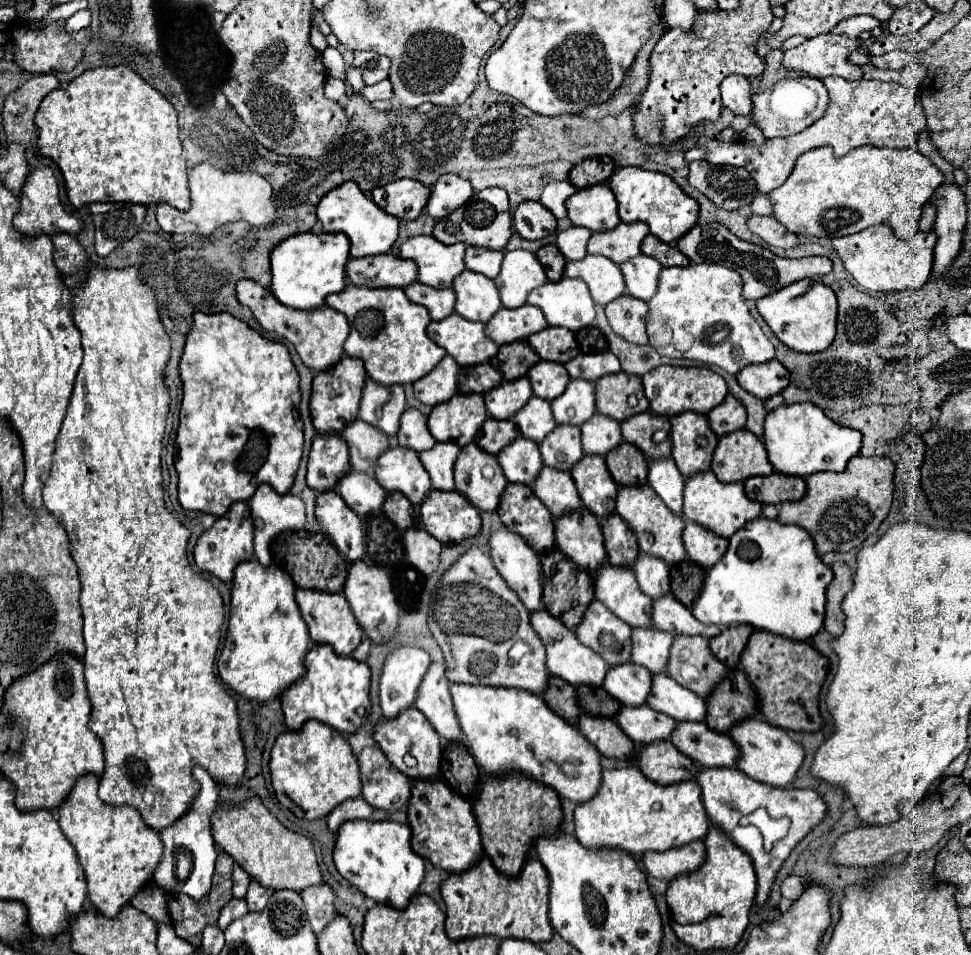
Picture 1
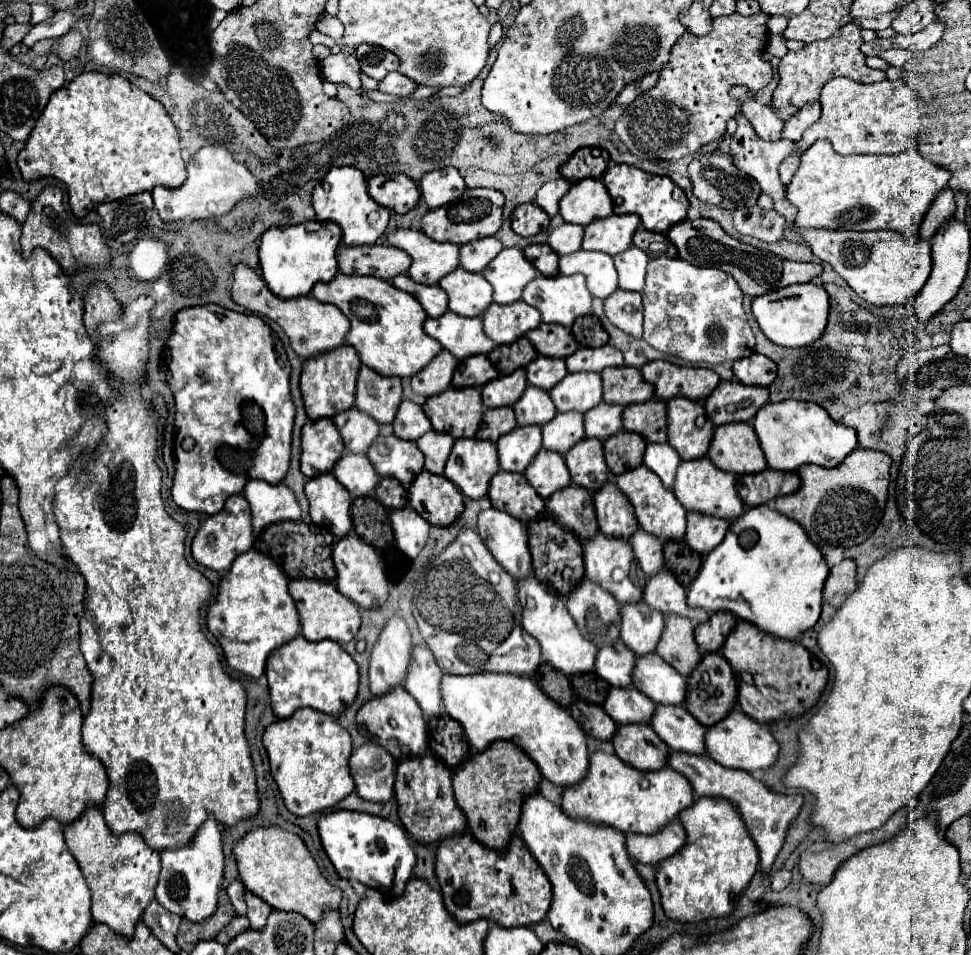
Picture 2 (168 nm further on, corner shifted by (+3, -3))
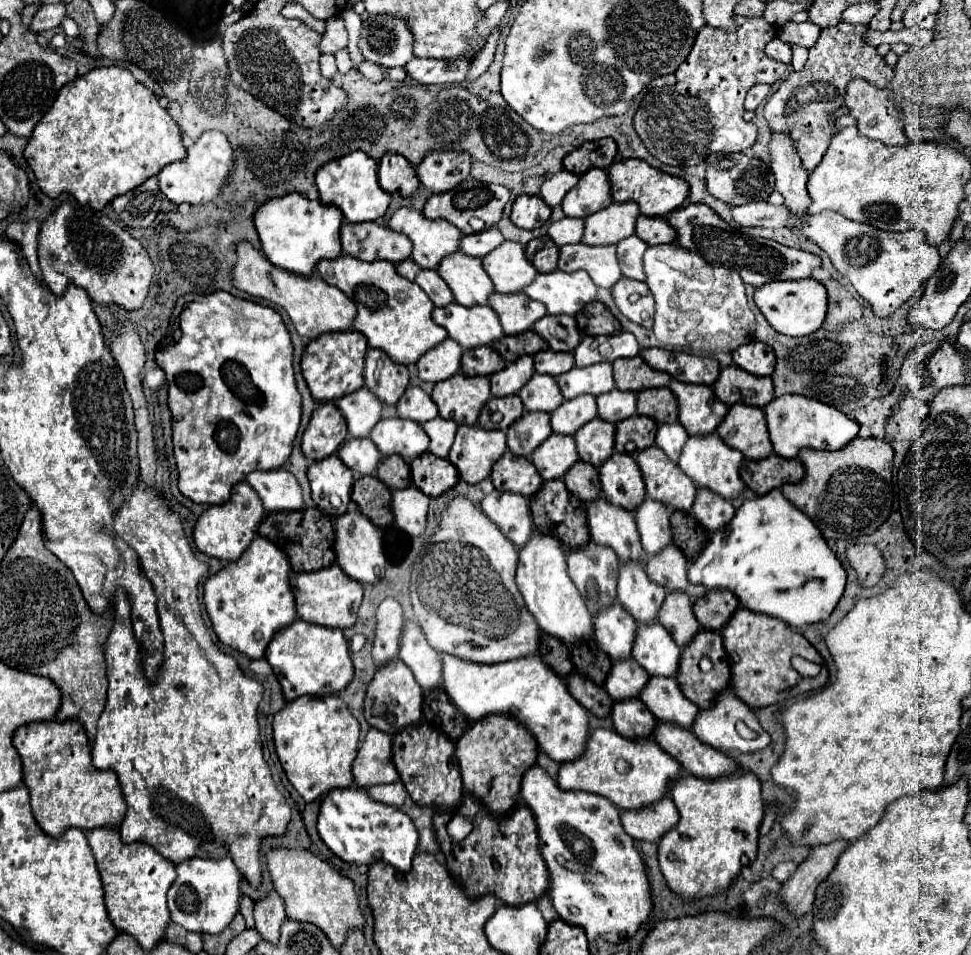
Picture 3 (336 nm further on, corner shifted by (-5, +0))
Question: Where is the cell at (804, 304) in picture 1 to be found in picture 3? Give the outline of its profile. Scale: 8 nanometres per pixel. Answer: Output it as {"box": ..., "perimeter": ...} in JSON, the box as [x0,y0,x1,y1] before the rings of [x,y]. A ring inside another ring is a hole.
{"box":[755,279,827,337],"perimeter":[[[815,279],[803,281],[773,281],[755,291],[755,305],[777,333],[789,337],[803,337],[817,331],[827,315],[827,291],[825,285]]]}

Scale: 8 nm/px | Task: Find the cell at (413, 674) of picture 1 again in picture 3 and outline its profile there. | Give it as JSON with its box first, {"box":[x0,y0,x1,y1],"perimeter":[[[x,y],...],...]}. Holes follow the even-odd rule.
{"box":[373,599,405,667],"perimeter":[[[395,599],[381,601],[377,609],[377,635],[373,643],[373,661],[383,667],[385,661],[397,661],[397,649],[401,643],[401,627],[405,623],[403,609]]]}

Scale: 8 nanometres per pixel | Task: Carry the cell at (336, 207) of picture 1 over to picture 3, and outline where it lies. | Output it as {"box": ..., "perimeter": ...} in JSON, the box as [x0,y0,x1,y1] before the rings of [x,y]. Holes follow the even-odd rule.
{"box":[315,151,391,223],"perimeter":[[[355,151],[351,155],[345,155],[341,159],[335,159],[327,165],[323,165],[315,175],[315,183],[319,189],[321,203],[341,209],[349,223],[377,221],[385,215],[385,211],[389,209],[389,203],[391,203],[391,195],[379,187],[377,161],[371,159],[369,155],[365,155],[363,151]]]}

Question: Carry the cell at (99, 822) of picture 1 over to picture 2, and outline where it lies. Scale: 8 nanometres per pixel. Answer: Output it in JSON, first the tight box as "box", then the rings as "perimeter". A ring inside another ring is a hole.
{"box":[63,806,161,938],"perimeter":[[[89,806],[85,814],[79,820],[67,824],[63,832],[65,842],[71,854],[77,858],[93,892],[93,920],[97,924],[107,924],[125,938],[131,938],[145,908],[155,900],[155,886],[161,870],[159,852],[151,850],[135,832],[113,836],[97,806]]]}

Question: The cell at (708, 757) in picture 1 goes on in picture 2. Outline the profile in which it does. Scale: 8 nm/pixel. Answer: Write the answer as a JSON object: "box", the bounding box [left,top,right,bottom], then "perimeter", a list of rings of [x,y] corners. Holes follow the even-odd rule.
{"box":[651,704,705,754],"perimeter":[[[655,704],[651,726],[669,748],[689,754],[705,754],[705,726],[701,726],[685,706]]]}

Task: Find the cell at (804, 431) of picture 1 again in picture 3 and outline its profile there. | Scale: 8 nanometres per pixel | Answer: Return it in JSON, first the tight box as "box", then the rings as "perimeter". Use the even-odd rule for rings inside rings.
{"box":[763,395,859,459],"perimeter":[[[801,395],[775,397],[763,411],[767,417],[773,451],[783,459],[795,459],[801,449],[839,451],[849,441],[853,441],[853,437],[857,437],[859,433],[859,425],[851,421],[847,415],[843,415],[841,411],[837,411],[835,407]]]}

